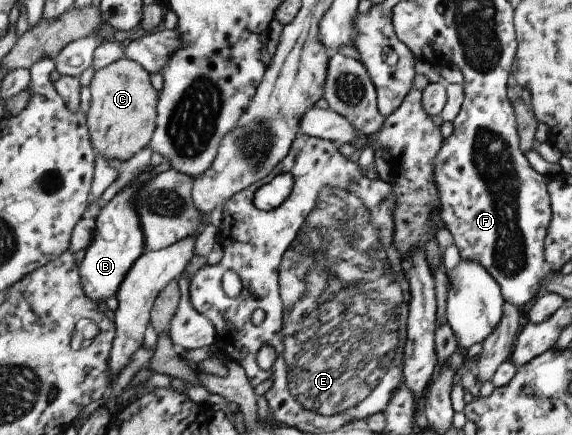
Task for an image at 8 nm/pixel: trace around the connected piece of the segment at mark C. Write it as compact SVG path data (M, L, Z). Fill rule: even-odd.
M126 55L96 71L89 87L91 99L87 124L95 149L106 159L113 157L125 164L134 153L144 149L153 140L160 91L154 89L150 72Z

